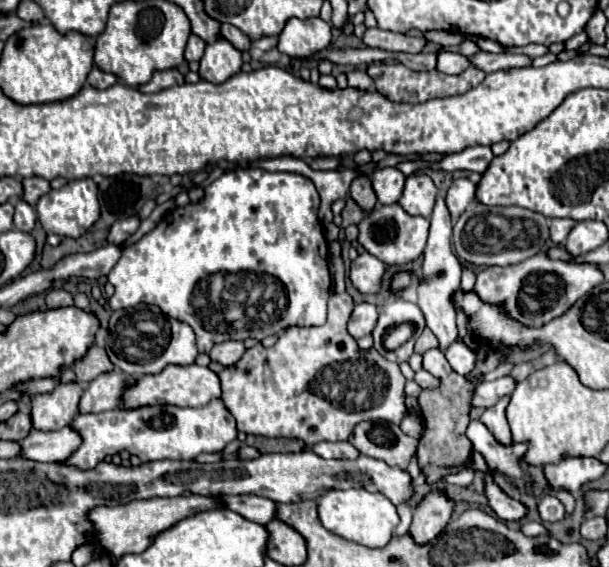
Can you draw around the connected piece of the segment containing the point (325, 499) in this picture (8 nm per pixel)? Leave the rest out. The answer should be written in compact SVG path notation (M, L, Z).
M332 489L332 491L326 491L326 495L322 495L318 499L318 519L328 531L332 531L332 533L336 533L336 535L340 535L352 543L372 547L372 549L384 547L392 539L394 527L400 521L396 507L392 505L392 501L386 495L370 493L366 489L348 489L348 491Z

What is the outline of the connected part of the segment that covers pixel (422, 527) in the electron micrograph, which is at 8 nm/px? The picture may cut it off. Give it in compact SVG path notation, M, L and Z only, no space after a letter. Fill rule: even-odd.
M430 491L420 505L414 509L414 519L410 525L410 535L416 543L430 543L450 521L454 509L454 501L442 491Z

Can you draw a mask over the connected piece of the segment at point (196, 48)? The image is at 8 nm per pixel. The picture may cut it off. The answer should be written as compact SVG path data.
M190 35L188 45L186 45L186 51L184 51L186 61L200 61L204 49L206 49L206 43L202 39L198 39L196 35Z

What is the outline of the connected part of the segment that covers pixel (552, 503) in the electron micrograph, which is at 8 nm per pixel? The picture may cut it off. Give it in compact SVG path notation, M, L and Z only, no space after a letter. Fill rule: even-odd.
M544 495L538 503L538 513L542 521L560 521L564 517L564 505L554 495Z

